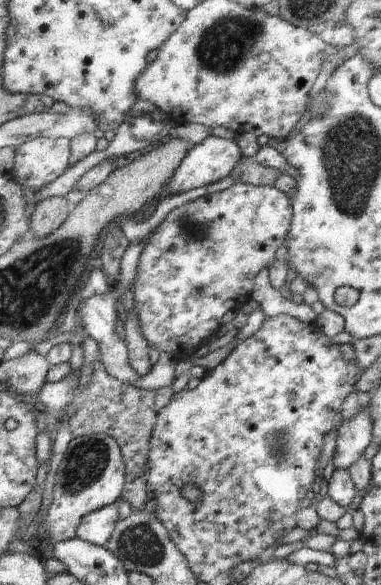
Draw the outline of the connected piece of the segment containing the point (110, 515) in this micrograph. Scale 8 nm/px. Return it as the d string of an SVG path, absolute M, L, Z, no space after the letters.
M117 504L93 511L93 514L85 515L81 521L81 526L76 532L77 538L99 546L105 545L113 536L120 520Z

